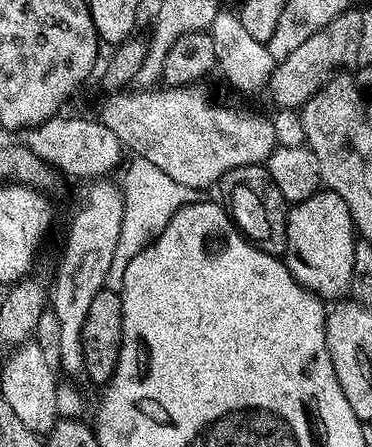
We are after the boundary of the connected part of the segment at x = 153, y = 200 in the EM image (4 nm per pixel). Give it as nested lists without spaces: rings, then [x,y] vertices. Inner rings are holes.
[[[142,158],[124,167],[121,187],[123,190],[123,218],[121,220],[121,234],[117,238],[117,250],[113,250],[113,258],[109,266],[105,280],[108,291],[122,291],[124,286],[125,268],[128,262],[137,258],[137,254],[144,246],[156,240],[167,229],[168,222],[186,204],[198,204],[201,199],[200,189],[190,188],[184,184],[178,184],[165,170],[157,170],[153,162]]]

